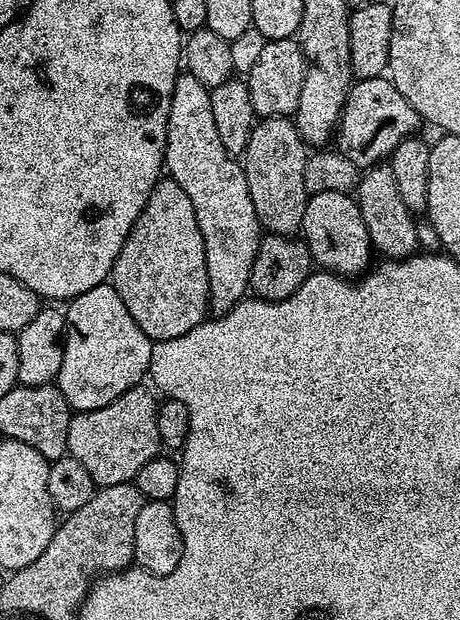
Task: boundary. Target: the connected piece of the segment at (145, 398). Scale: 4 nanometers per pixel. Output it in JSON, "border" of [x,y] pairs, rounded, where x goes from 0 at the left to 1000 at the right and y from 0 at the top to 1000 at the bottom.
{"border":[[[302,619],[270,632],[270,639],[252,639],[243,652],[226,652],[226,658],[154,666],[148,732],[183,748],[207,785],[289,777],[296,761],[304,761],[322,742],[346,737],[352,711],[348,690],[339,690],[343,652],[337,631],[324,621]]]}

